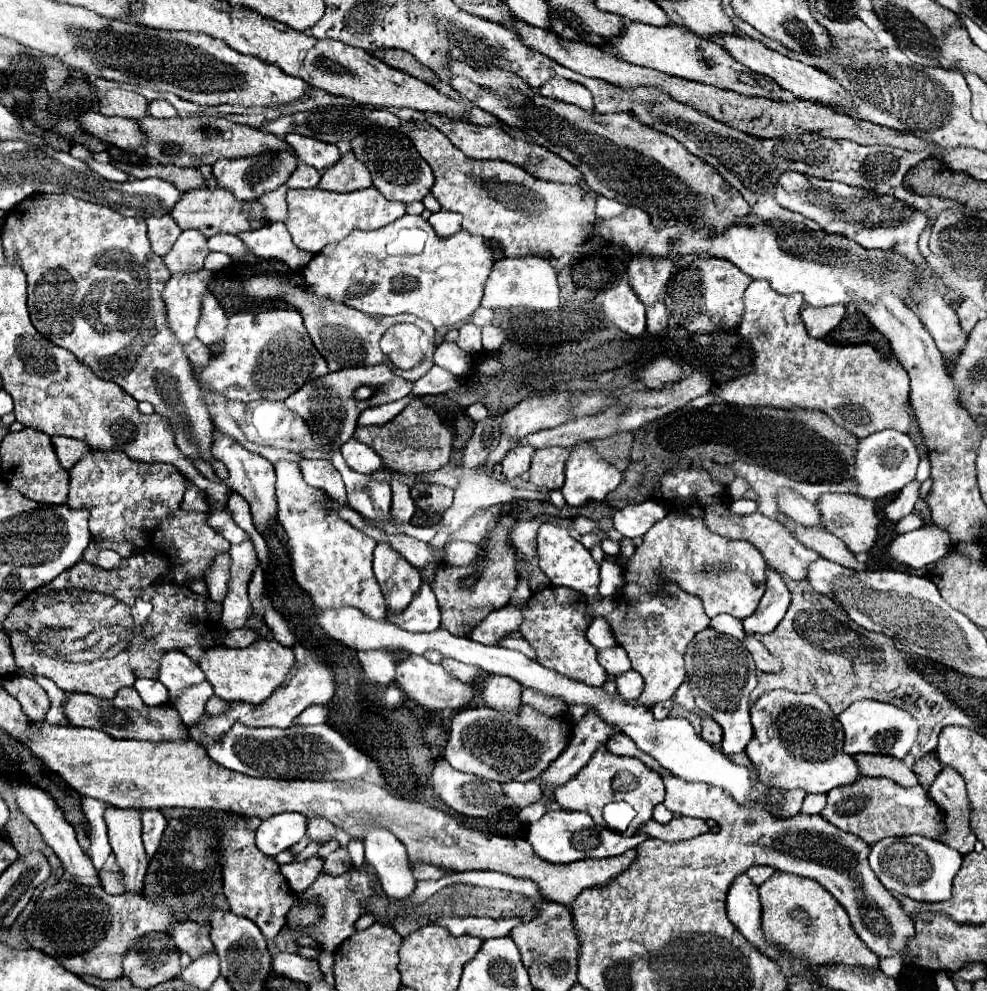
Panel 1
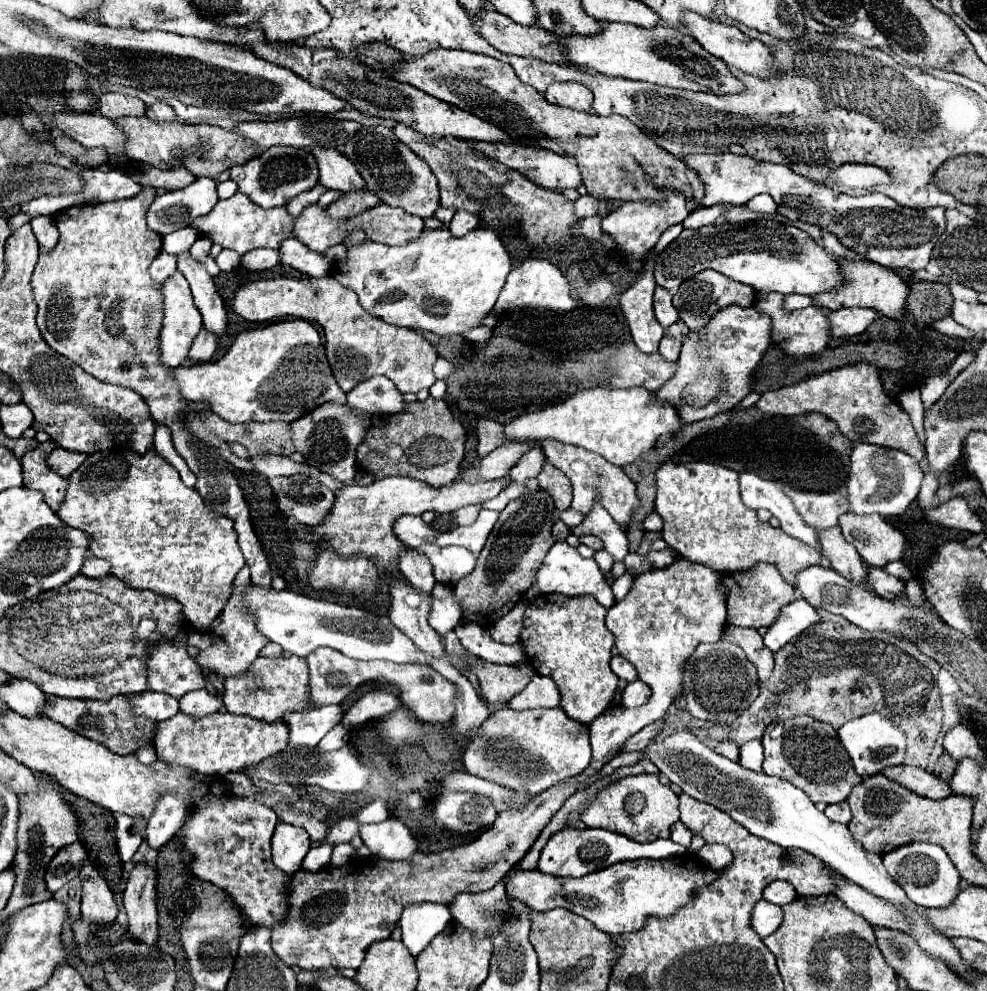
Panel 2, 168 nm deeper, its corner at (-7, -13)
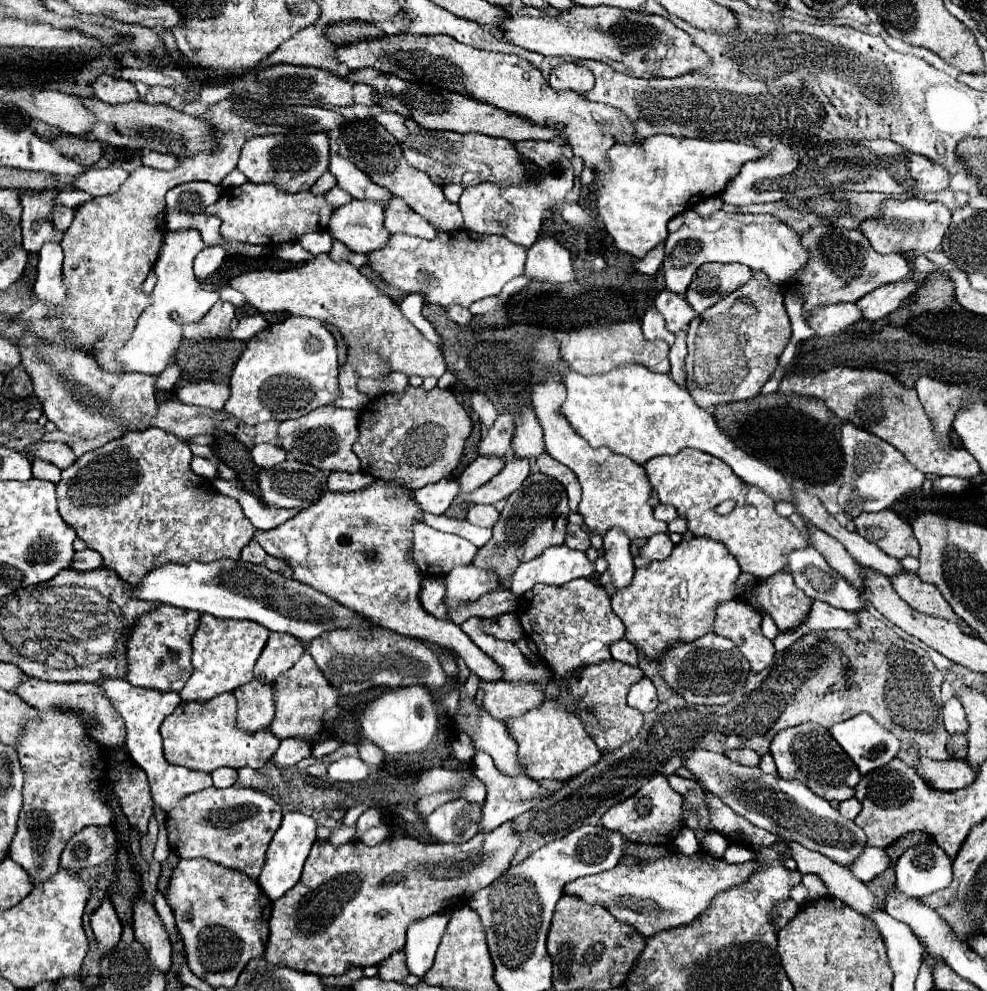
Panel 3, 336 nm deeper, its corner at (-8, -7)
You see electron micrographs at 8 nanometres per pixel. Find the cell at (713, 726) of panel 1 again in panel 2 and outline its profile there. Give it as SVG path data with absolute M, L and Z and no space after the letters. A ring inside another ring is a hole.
M730 741L720 743L714 751L716 751L718 755L724 755L724 757L732 759L732 761L738 761L738 759L740 759L740 749L738 749L738 745L736 745L736 743L730 743Z

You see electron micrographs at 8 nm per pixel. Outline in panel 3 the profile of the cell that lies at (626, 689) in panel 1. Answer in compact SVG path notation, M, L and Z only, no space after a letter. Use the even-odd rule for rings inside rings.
M643 677L641 681L633 683L633 687L629 689L627 695L627 703L635 709L639 709L641 713L653 711L657 707L657 693L655 693L655 685L651 683L651 679Z

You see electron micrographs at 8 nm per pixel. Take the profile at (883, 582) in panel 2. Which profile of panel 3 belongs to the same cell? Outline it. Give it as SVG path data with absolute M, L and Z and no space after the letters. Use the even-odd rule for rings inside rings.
M901 571L901 575L895 575L891 579L891 583L893 583L893 589L897 591L897 595L905 603L909 603L913 609L917 609L919 613L943 617L943 619L953 619L963 627L965 633L971 633L971 629L953 613L953 609L943 599L943 595L937 591L937 587L923 583L915 573Z

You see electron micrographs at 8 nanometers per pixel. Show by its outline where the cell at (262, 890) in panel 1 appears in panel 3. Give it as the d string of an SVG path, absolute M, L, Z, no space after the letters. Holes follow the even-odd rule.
M209 787L181 799L167 815L169 845L181 859L207 859L227 869L241 871L257 881L265 863L265 851L283 819L283 809L271 797L255 789Z

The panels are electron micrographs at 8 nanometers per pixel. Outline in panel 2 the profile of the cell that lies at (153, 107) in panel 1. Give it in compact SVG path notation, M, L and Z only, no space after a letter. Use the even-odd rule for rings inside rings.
M156 101L154 105L150 105L150 107L146 109L146 115L148 115L150 119L162 119L162 121L176 119L174 109L172 109L168 103L164 103L164 101Z

